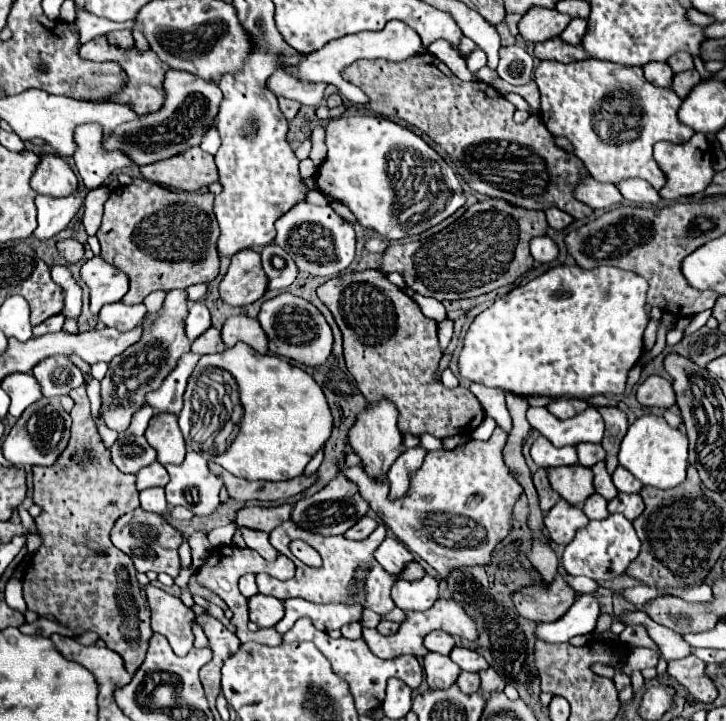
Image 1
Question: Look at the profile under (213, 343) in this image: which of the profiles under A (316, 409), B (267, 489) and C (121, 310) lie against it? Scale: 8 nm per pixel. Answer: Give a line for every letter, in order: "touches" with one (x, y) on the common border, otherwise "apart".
A: touches (213, 352)
B: apart
C: apart

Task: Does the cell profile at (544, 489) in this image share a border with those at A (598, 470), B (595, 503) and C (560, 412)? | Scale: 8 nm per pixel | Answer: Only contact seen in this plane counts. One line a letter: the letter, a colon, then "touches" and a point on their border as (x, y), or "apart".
A: apart
B: apart
C: apart

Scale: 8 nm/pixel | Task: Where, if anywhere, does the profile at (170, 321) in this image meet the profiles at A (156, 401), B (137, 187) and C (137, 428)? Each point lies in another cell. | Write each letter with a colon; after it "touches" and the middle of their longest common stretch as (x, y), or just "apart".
A: touches (165, 378)
B: touches (176, 288)
C: touches (132, 415)

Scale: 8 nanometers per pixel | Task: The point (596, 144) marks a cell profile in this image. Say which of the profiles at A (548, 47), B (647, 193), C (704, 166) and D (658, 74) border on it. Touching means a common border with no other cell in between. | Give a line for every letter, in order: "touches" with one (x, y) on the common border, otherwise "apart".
A: touches (562, 61)
B: touches (640, 178)
C: touches (658, 163)
D: touches (651, 82)

